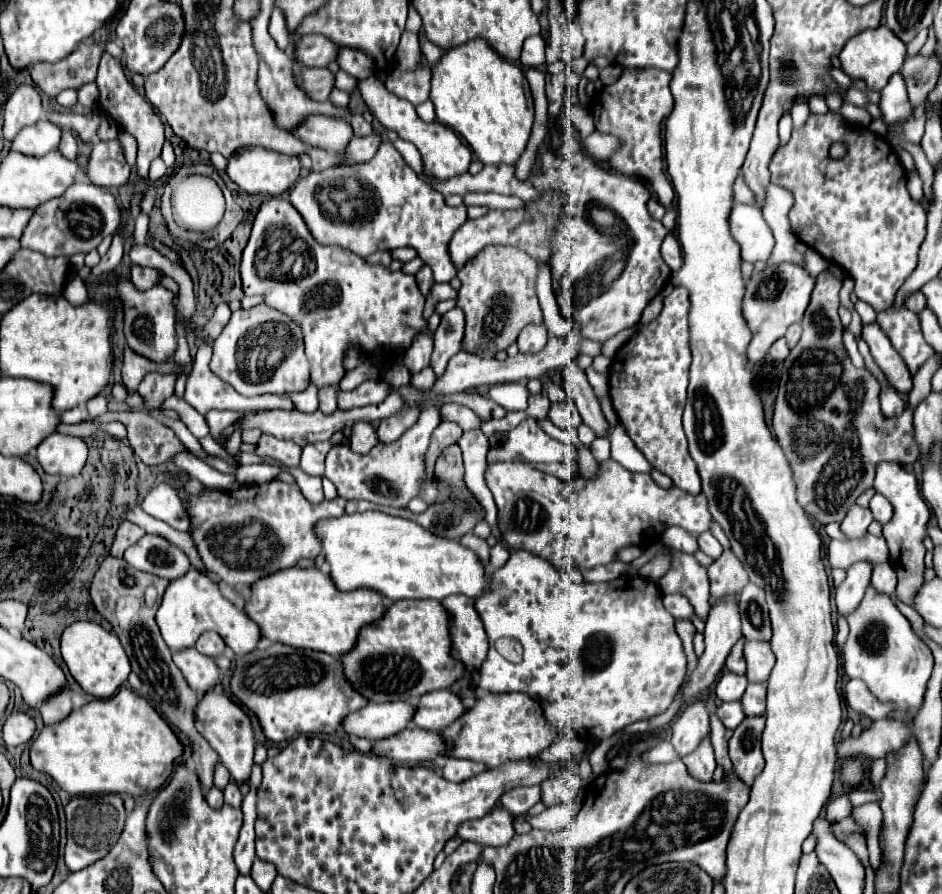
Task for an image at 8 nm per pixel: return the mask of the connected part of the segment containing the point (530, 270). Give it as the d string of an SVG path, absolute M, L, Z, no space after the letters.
M488 245L464 267L458 269L462 287L458 291L458 307L466 313L464 349L494 357L496 351L512 345L528 323L542 323L542 311L536 299L538 263L518 247Z

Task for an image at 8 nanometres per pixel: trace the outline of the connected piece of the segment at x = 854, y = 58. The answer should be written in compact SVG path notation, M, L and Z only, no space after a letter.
M880 25L876 29L866 29L858 37L852 37L838 57L840 57L842 71L852 81L860 79L860 81L866 83L868 89L882 91L886 87L890 75L900 71L900 67L904 63L904 57L906 57L906 45L898 37L894 37L894 33L886 25Z

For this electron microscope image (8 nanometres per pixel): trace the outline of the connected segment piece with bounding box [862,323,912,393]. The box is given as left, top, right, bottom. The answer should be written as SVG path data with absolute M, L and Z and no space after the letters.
M868 323L862 325L862 339L868 343L870 353L878 367L884 371L888 381L900 391L900 393L910 393L912 389L912 375L898 355L898 351L892 347L888 335L880 329L878 323Z

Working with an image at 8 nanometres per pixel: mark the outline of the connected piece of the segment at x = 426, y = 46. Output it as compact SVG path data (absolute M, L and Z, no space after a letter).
M424 29L418 31L418 39L420 39L420 49L422 49L422 53L424 53L426 61L428 61L428 67L434 67L440 61L440 57L444 55L444 49L438 47L438 45L434 45L432 41L428 41Z

